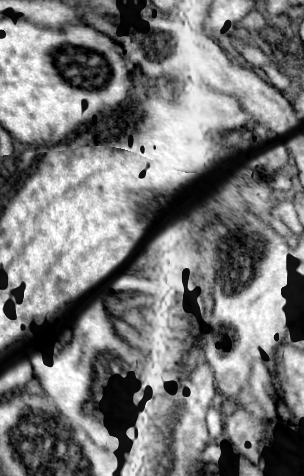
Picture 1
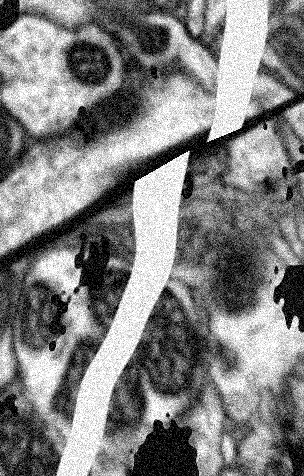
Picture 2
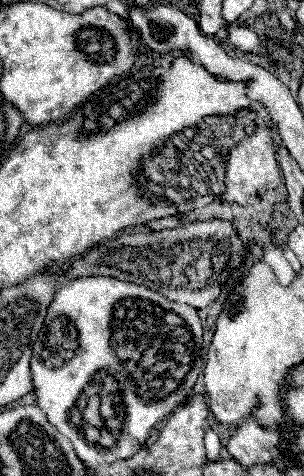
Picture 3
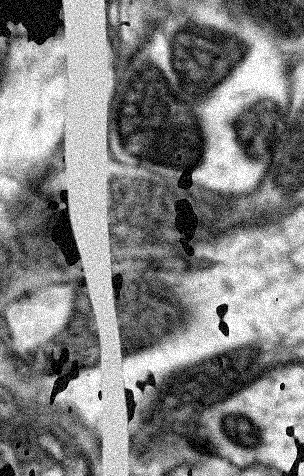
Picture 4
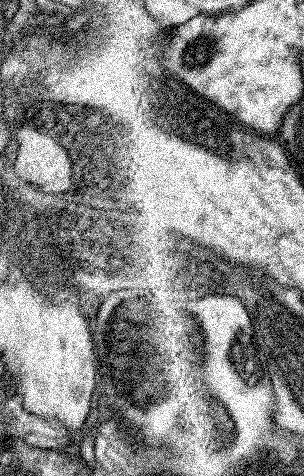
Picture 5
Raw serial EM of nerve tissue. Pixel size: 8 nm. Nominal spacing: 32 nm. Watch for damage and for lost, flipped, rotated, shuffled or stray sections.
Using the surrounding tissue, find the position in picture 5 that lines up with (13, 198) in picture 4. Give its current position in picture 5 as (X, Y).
(29, 280)

